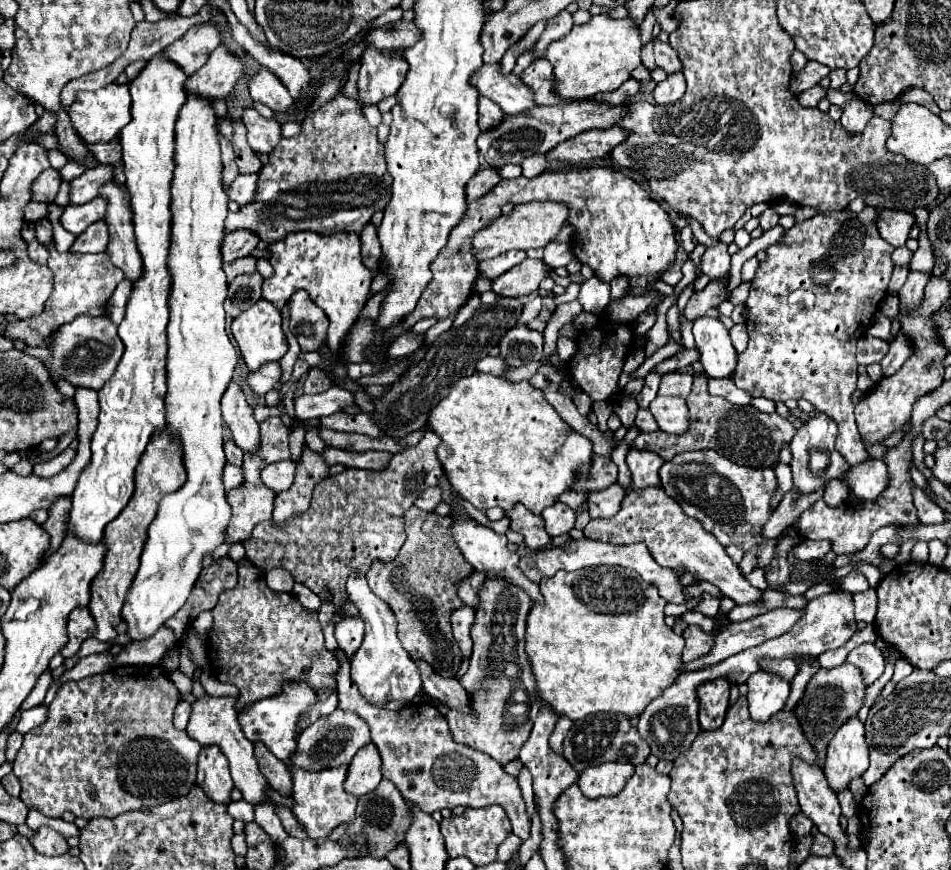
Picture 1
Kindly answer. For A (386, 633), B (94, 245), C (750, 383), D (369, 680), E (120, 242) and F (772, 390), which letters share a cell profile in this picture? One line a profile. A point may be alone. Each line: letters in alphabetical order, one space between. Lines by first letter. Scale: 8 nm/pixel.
A D
B
C F
E

